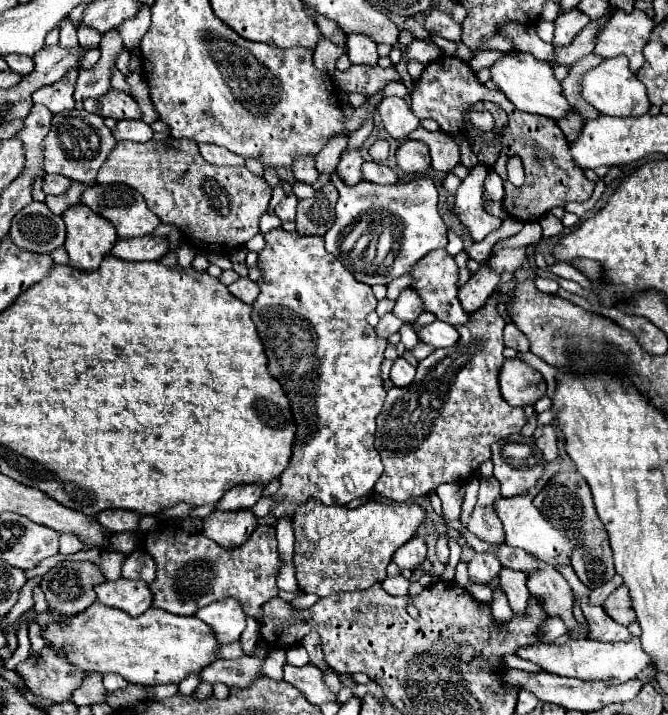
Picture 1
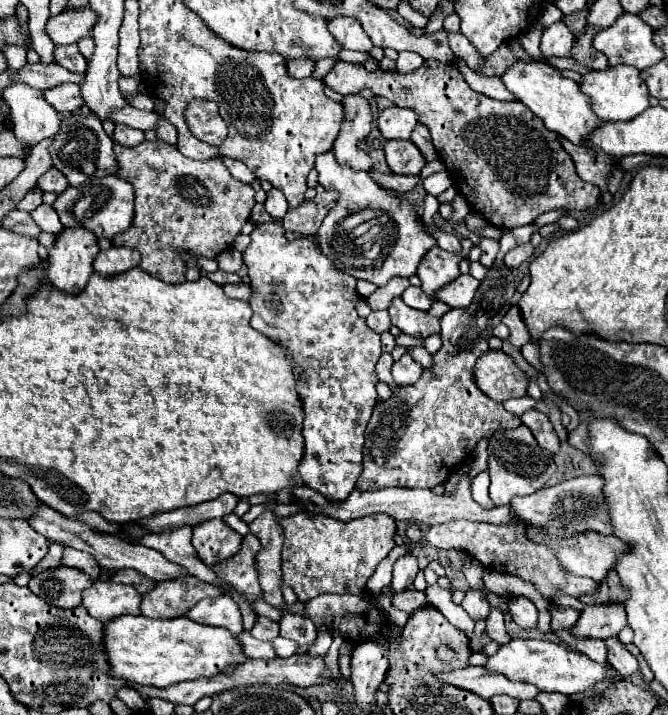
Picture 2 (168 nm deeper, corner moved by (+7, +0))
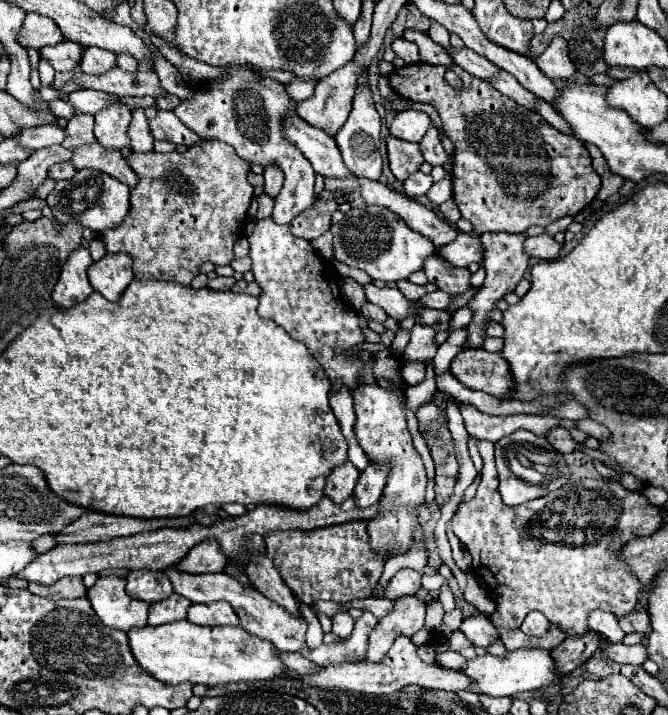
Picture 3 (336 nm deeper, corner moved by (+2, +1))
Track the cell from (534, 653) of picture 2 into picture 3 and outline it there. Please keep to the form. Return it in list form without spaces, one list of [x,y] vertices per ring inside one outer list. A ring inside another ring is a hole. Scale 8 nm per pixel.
[[[542,649],[508,651],[504,657],[494,657],[486,653],[476,659],[466,661],[458,671],[468,675],[470,679],[468,691],[478,693],[478,695],[492,695],[492,697],[504,697],[504,695],[510,697],[520,691],[534,691],[534,689],[548,687],[560,681],[560,677],[554,671],[554,661],[550,657],[550,651],[542,651]]]

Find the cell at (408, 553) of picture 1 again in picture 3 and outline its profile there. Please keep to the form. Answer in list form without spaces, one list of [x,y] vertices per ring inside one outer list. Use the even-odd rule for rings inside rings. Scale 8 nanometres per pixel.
[[[400,569],[394,577],[392,577],[392,581],[390,581],[390,585],[386,587],[386,593],[384,593],[384,597],[386,599],[398,599],[398,597],[404,597],[404,595],[414,595],[422,585],[420,585],[420,573],[418,571],[414,571],[414,569]]]

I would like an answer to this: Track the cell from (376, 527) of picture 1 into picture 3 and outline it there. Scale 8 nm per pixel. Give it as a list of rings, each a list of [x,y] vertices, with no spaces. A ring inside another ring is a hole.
[[[350,521],[312,531],[272,531],[264,535],[264,543],[266,555],[274,559],[284,583],[306,605],[314,605],[312,601],[320,599],[344,603],[372,597],[386,561],[370,549],[366,521]]]

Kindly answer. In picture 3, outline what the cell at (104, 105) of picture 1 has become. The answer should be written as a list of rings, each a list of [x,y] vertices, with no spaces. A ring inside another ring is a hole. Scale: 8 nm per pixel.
[[[158,111],[156,119],[150,121],[150,131],[152,131],[154,139],[158,139],[158,141],[170,141],[174,145],[192,147],[192,145],[196,145],[196,143],[202,141],[172,111]]]

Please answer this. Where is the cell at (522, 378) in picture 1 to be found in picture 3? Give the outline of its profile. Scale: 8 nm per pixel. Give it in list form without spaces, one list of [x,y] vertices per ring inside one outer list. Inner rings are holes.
[[[464,349],[452,363],[450,373],[468,389],[484,391],[494,397],[508,395],[512,387],[512,377],[508,363],[498,353],[488,353],[484,349]]]

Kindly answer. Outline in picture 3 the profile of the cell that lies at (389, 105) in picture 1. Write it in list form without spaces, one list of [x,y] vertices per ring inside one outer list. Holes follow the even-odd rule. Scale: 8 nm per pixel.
[[[408,109],[408,111],[400,111],[394,117],[394,121],[390,125],[390,135],[404,139],[404,141],[420,143],[420,139],[426,135],[430,125],[432,125],[430,117],[424,111]]]

